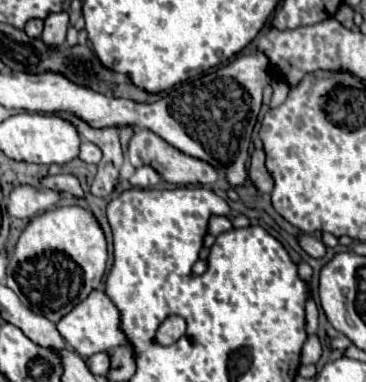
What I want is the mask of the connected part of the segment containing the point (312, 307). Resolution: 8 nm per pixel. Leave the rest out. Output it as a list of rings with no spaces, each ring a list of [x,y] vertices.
[[[313,300],[307,302],[307,332],[315,334],[317,332],[317,304]]]

